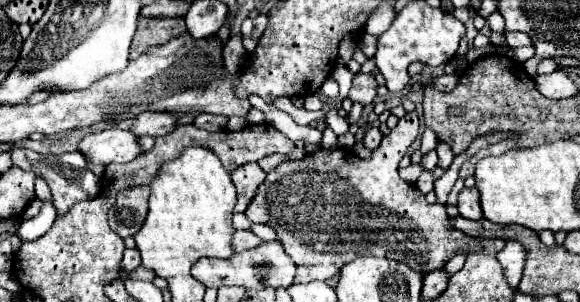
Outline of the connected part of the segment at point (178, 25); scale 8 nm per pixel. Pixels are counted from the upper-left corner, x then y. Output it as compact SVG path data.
M140 17L138 27L130 45L130 59L140 57L148 47L152 45L162 45L168 39L182 35L186 31L184 19L182 17Z

